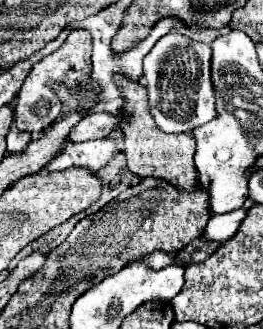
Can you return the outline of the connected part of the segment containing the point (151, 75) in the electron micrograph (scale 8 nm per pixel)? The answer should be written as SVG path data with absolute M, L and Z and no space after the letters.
M170 32L156 42L150 54L144 58L144 78L148 82L148 98L156 124L170 134L192 134L196 126L202 126L216 118L216 96L210 78L212 50L208 44L194 42L178 32Z

